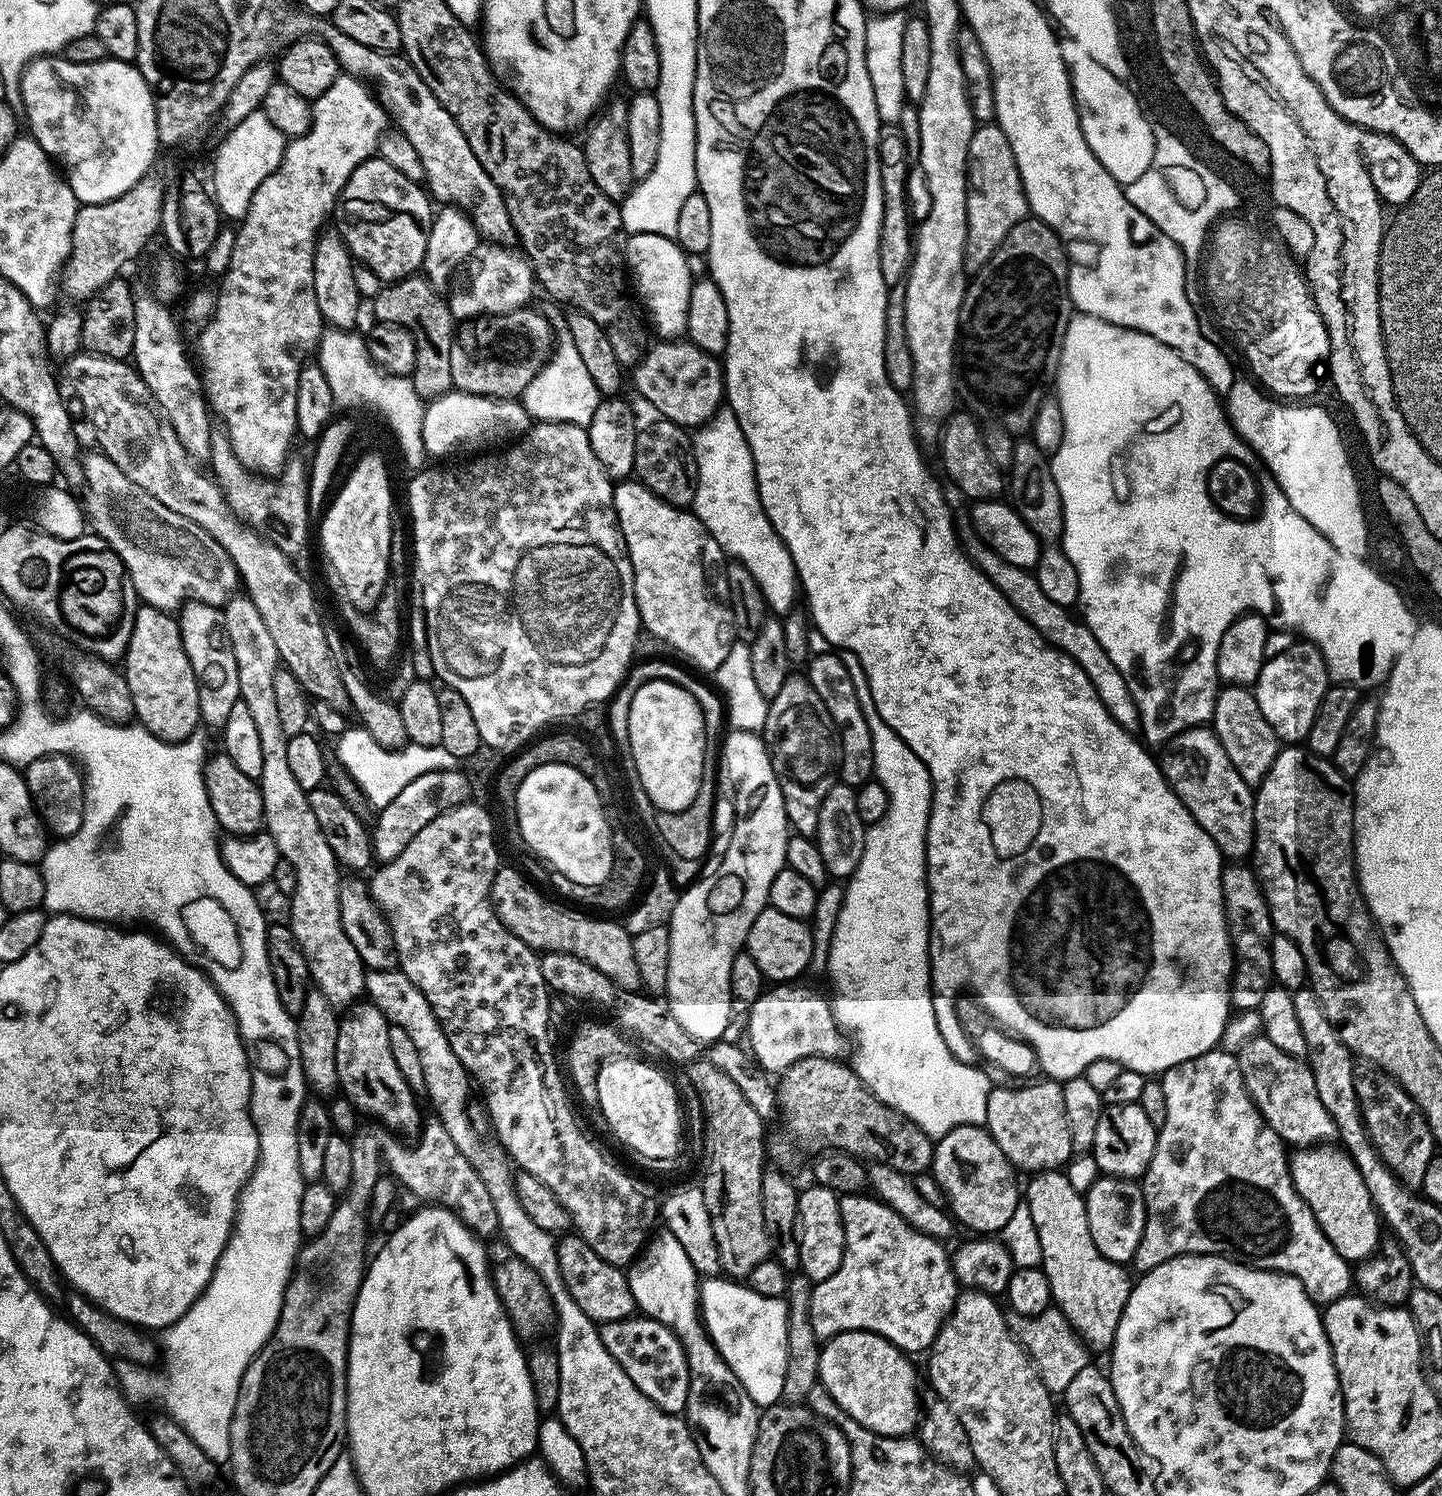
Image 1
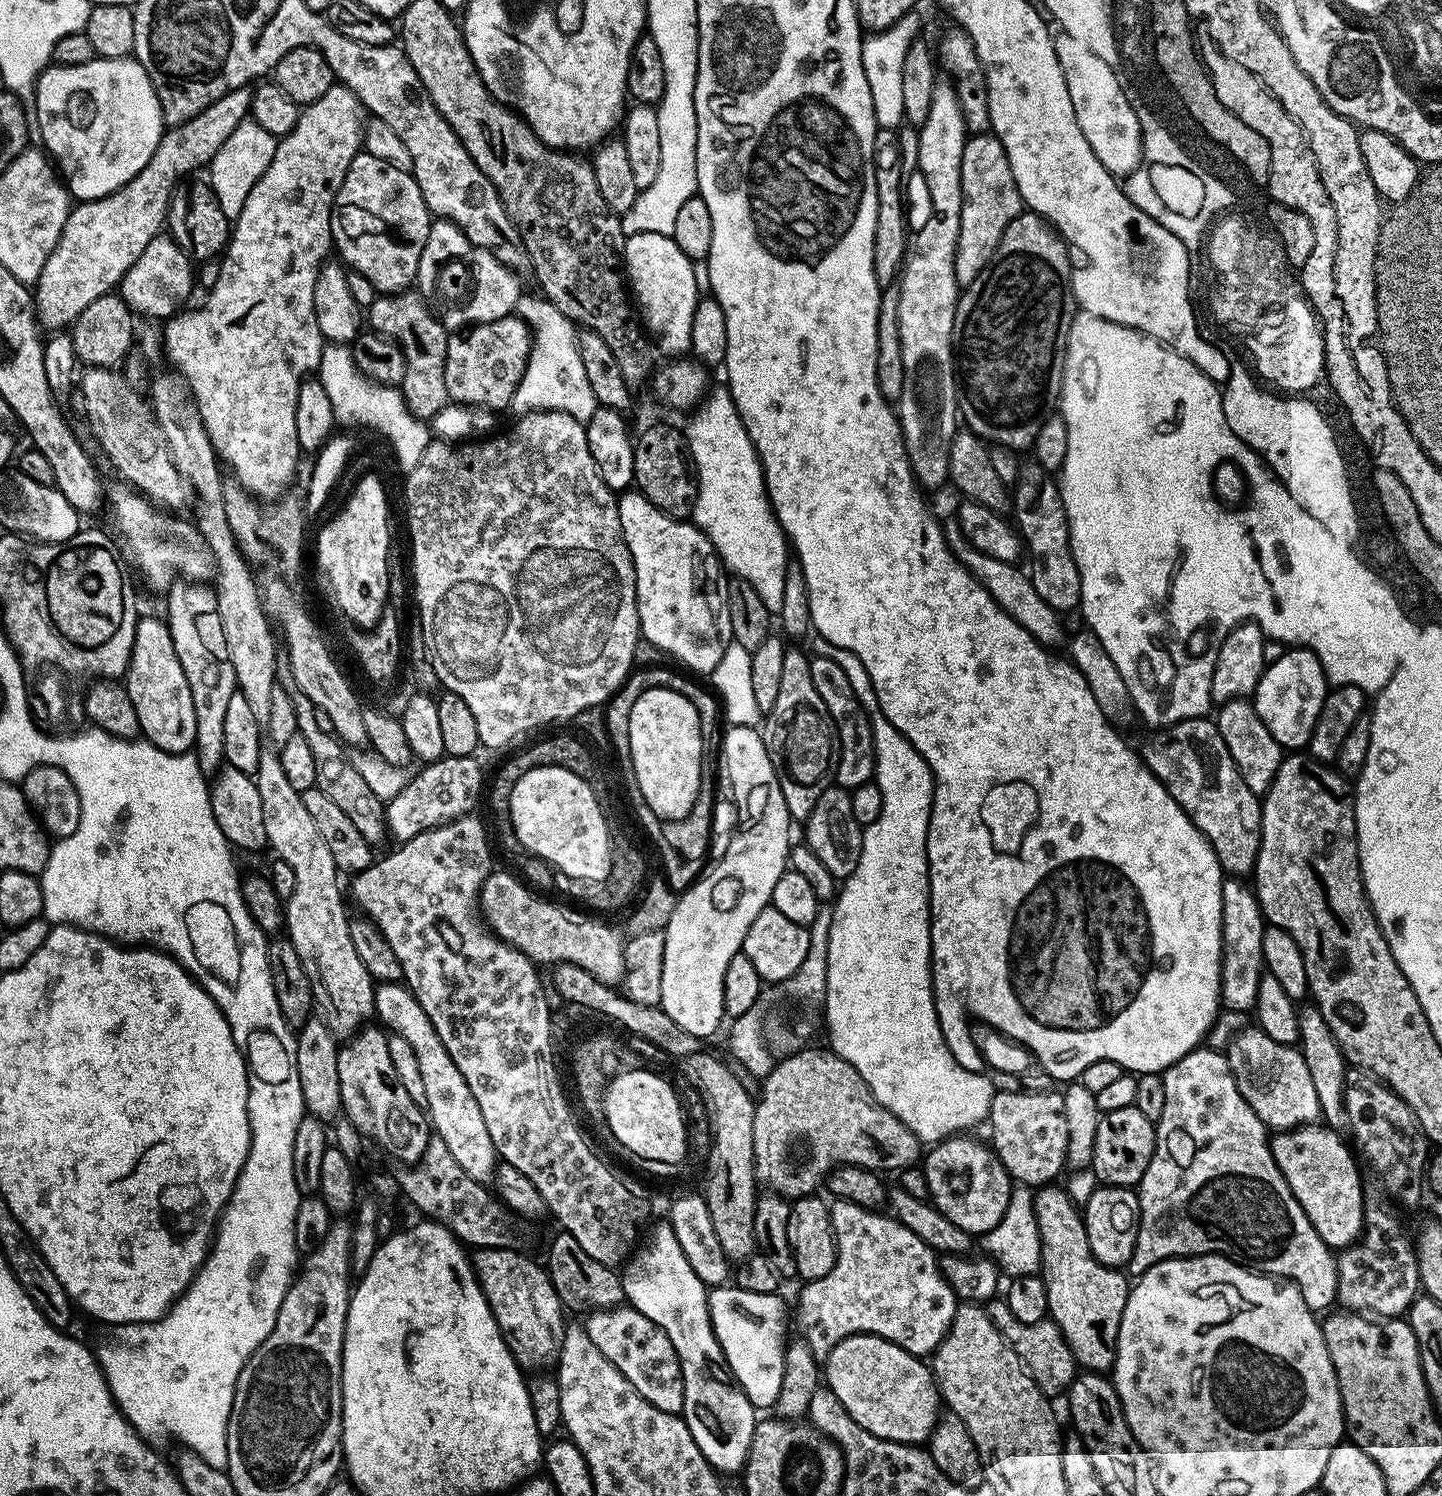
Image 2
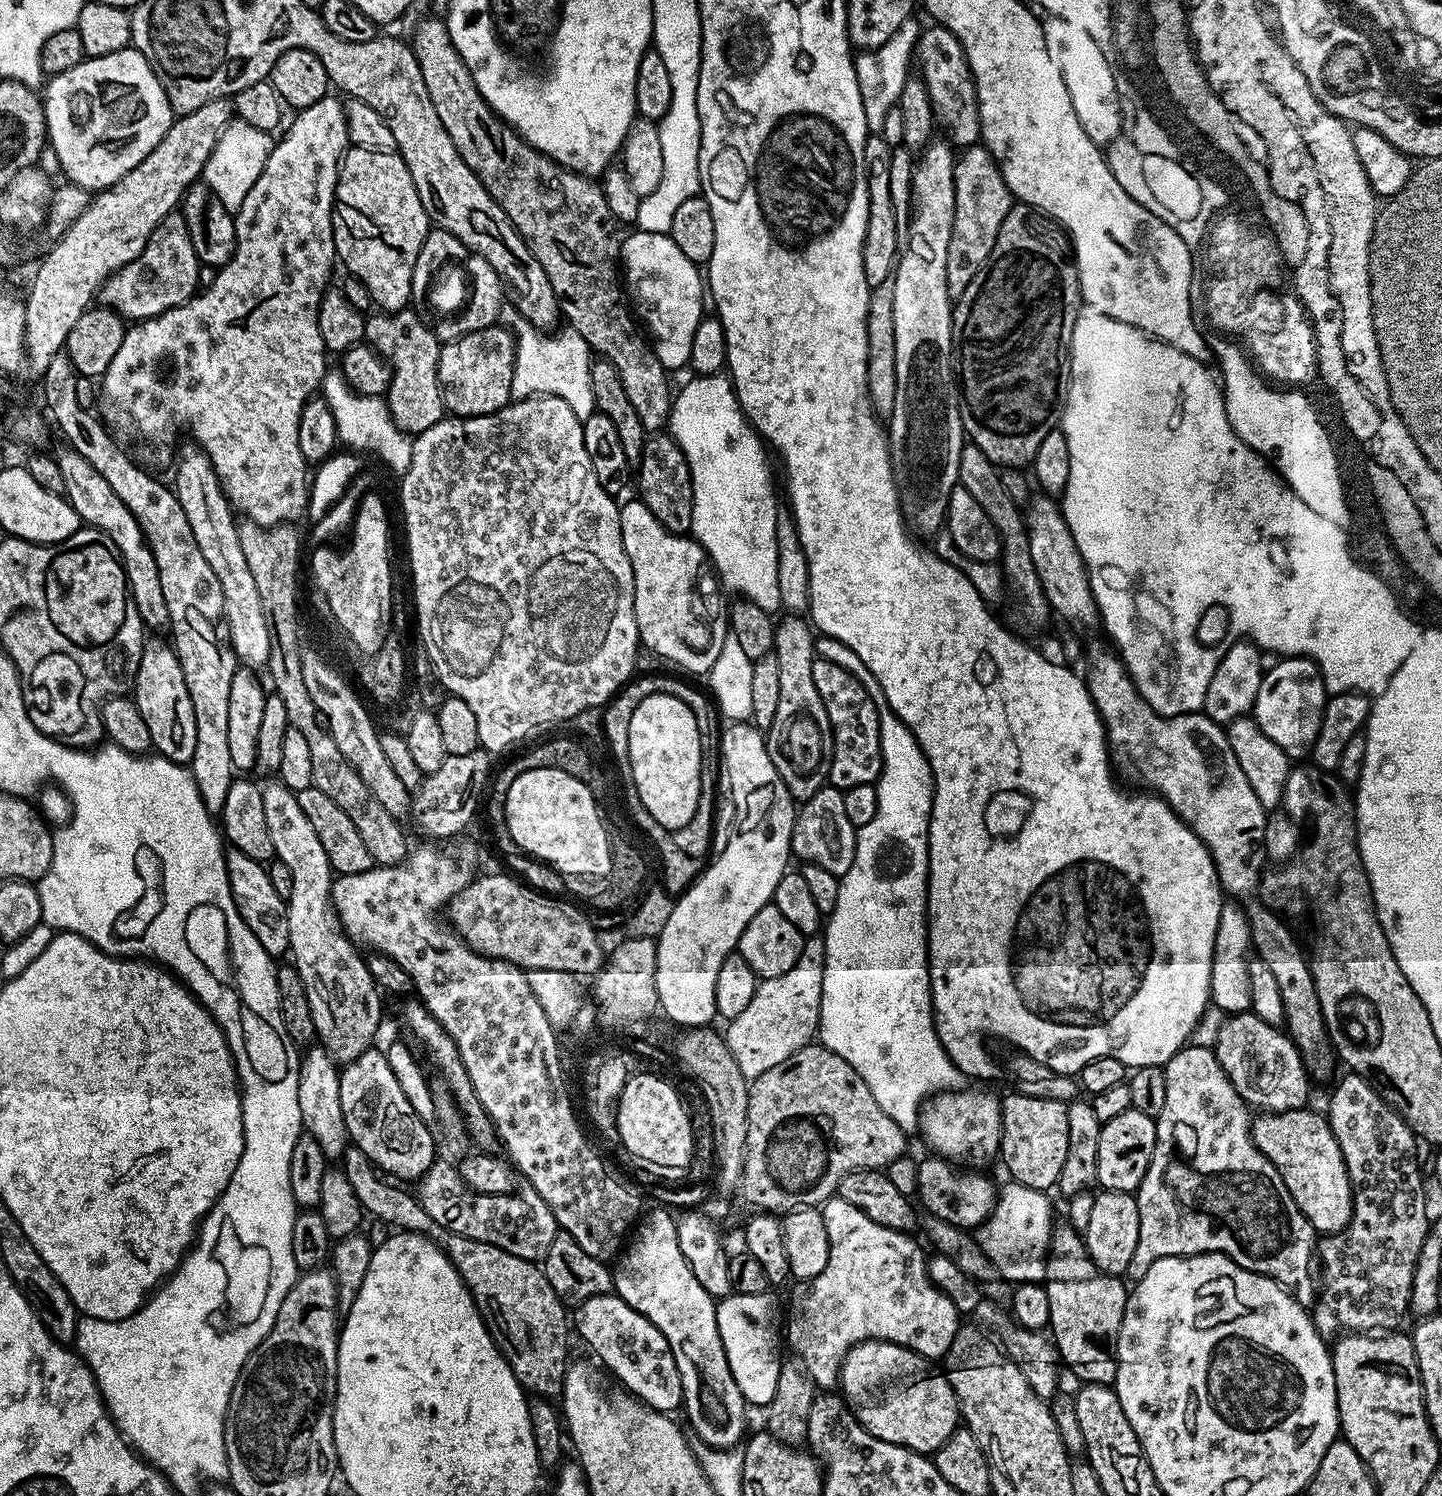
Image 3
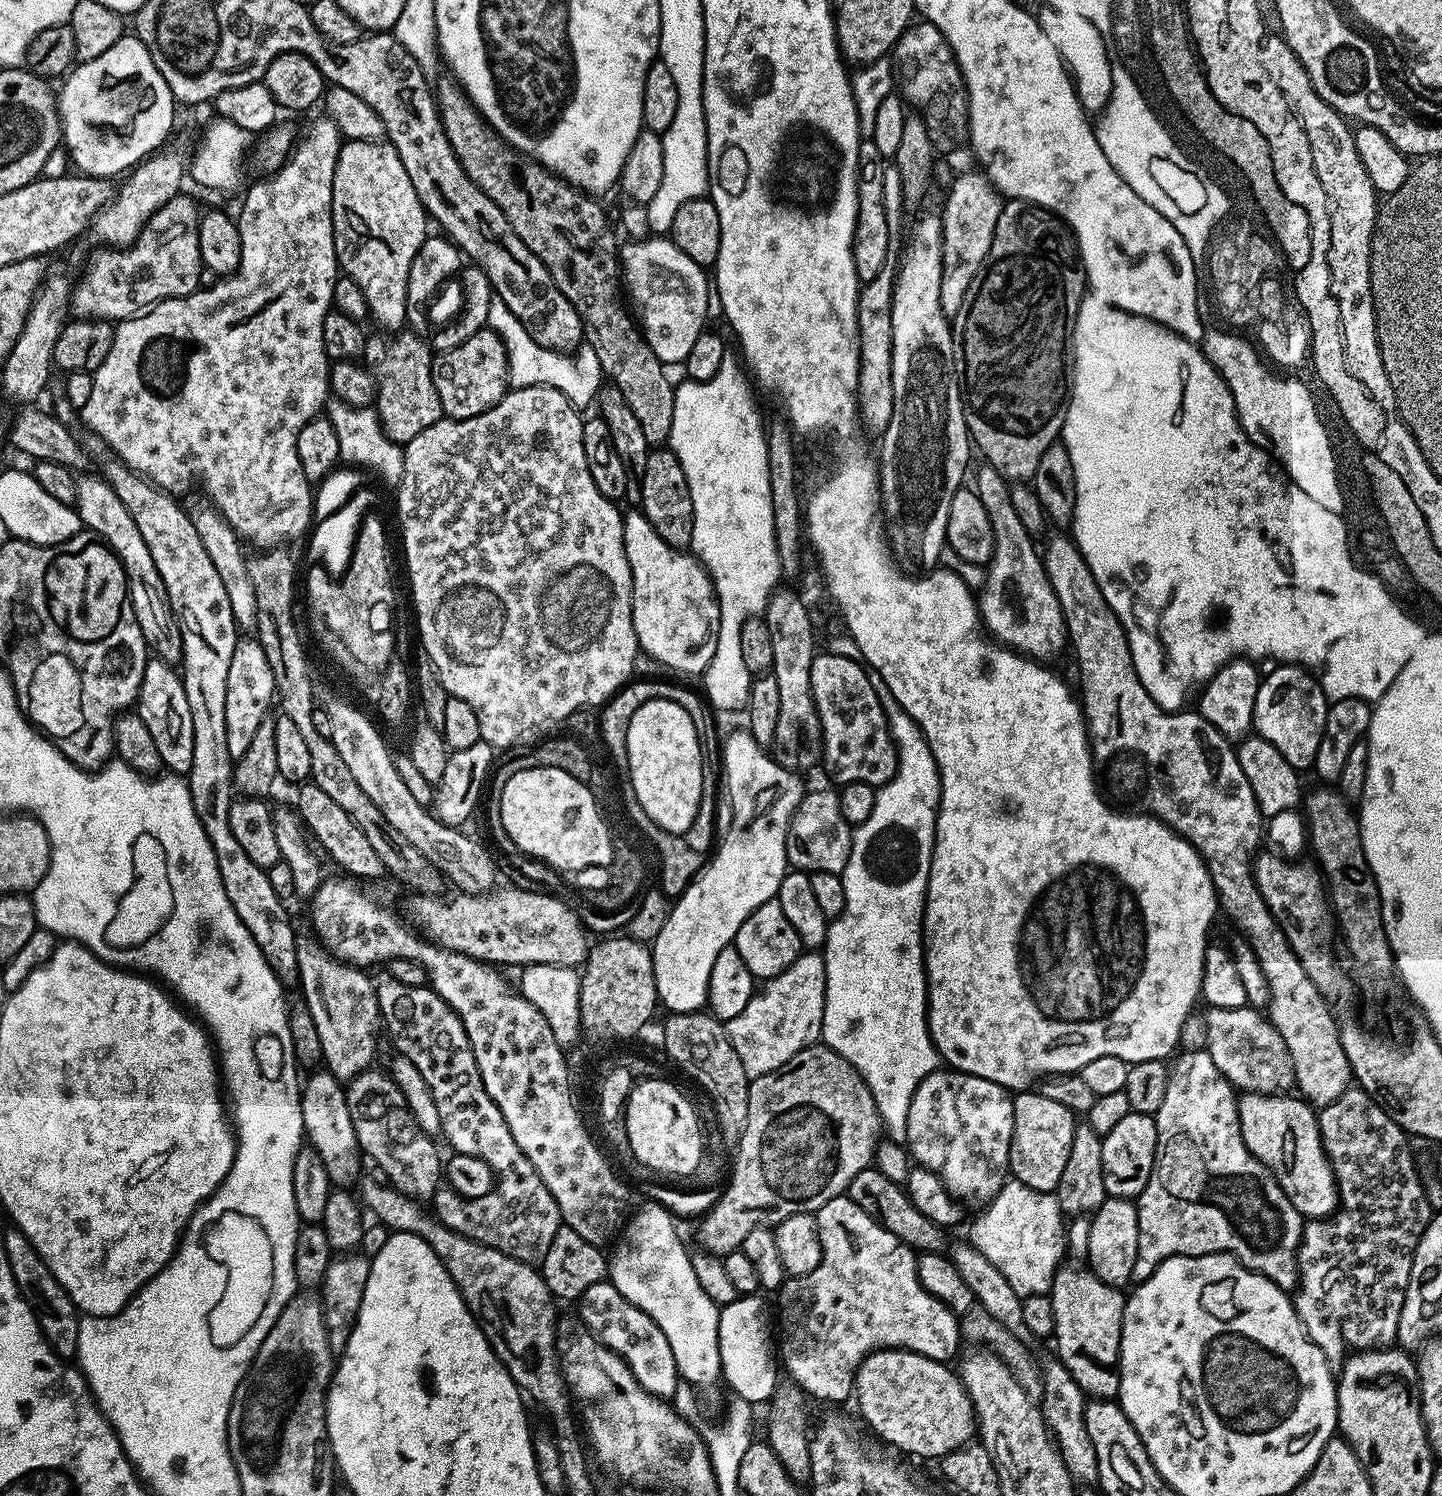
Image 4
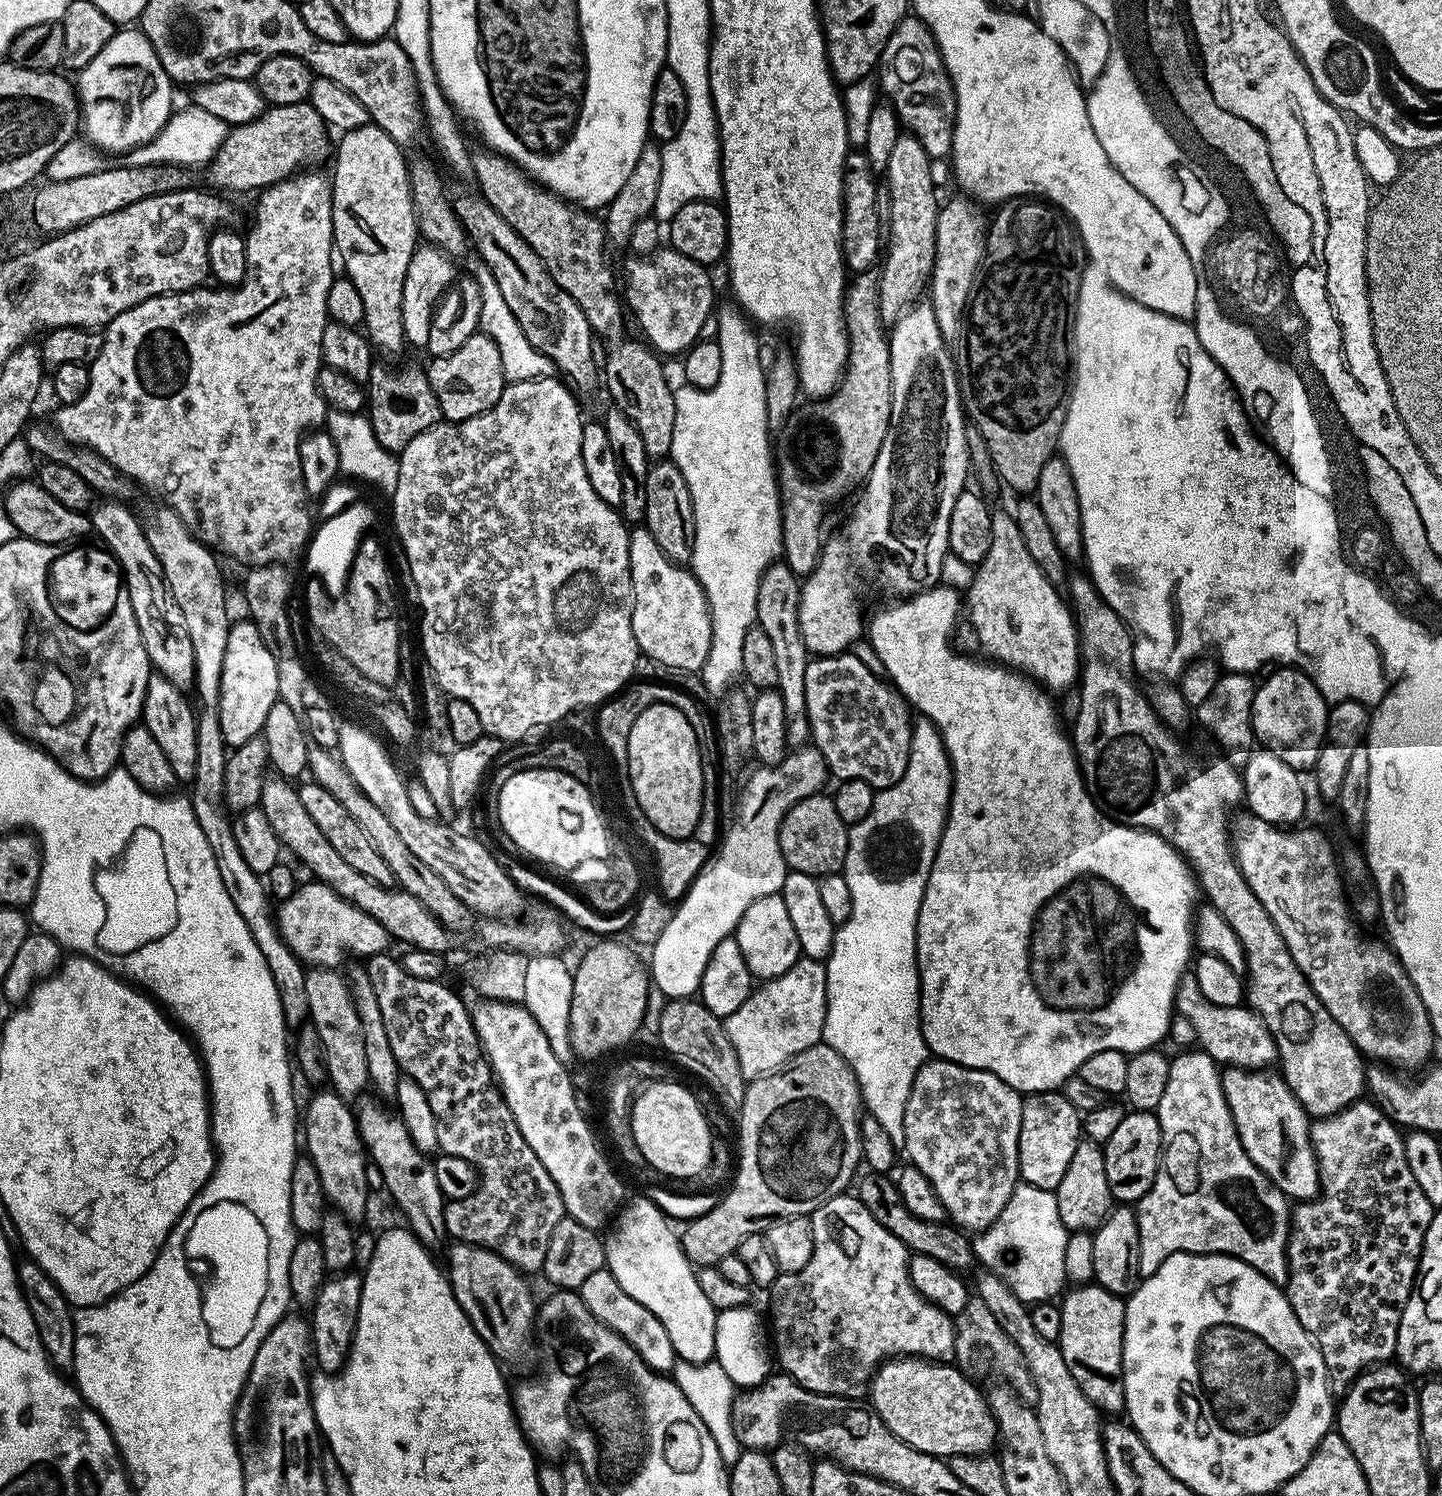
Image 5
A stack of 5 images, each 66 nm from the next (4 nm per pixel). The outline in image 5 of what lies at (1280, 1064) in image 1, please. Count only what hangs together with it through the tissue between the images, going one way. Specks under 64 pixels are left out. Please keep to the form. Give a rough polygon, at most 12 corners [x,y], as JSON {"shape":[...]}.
{"shape":[[1195,975],[1175,1011],[1217,1065],[1264,1070],[1274,1038],[1251,1007],[1210,1002]]}

